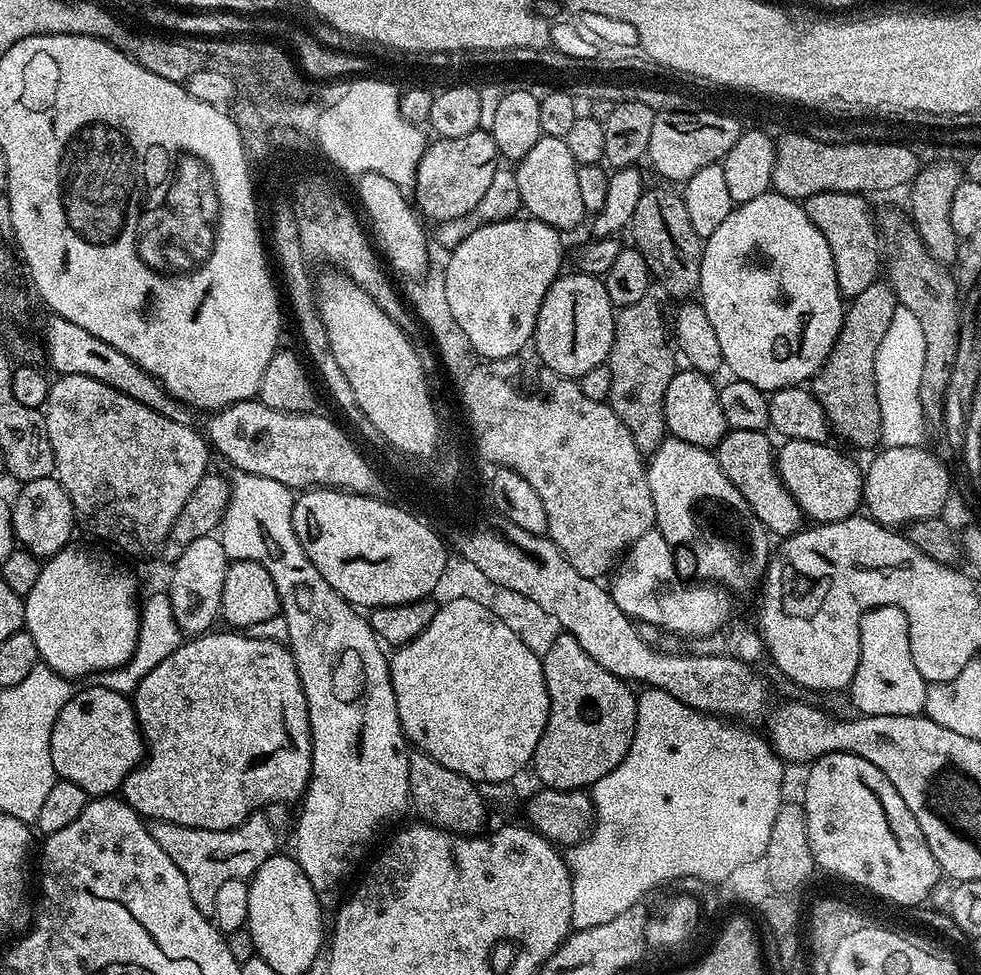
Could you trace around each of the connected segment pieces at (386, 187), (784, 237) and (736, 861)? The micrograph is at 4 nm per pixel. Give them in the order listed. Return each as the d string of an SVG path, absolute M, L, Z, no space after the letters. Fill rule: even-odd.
M373 172L363 173L359 177L360 185L356 192L360 195L360 200L364 203L363 215L368 215L367 223L370 225L371 235L375 243L380 243L379 251L384 251L383 259L393 264L398 271L408 272L416 276L419 272L424 272L428 268L428 236L424 233L424 228L420 225L420 220L416 217L414 209L408 205L405 189L399 188L390 178L382 178L382 174ZM372 223L372 228L371 224ZM376 235L376 236L375 236ZM377 240L377 241L376 241Z
M775 190L763 192L758 198L754 198L745 204L737 204L732 213L703 241L703 256L701 258L701 280L698 291L699 303L703 304L706 310L706 318L714 326L714 334L718 334L718 346L722 346L722 358L724 368L732 371L731 375L737 380L750 382L750 386L758 386L766 394L771 394L780 388L795 388L811 381L817 370L824 364L824 359L832 352L840 331L844 325L844 313L846 311L846 297L840 293L840 287L834 274L834 258L830 254L830 246L810 222L810 218L804 213L803 207L795 199L780 196Z
M645 687L636 698L636 729L634 730L634 742L626 754L623 762L610 774L598 778L596 784L591 785L590 795L594 809L594 827L588 835L578 844L573 844L567 849L566 859L568 870L572 874L572 926L573 929L581 929L598 926L600 923L610 922L618 918L632 904L639 904L651 888L664 884L667 880L679 881L681 878L692 877L701 882L718 880L724 882L732 870L738 866L748 864L751 860L761 859L770 842L770 830L774 826L774 818L778 814L782 797L780 787L784 784L785 761L778 755L777 749L771 743L768 744L756 732L748 728L739 728L736 724L727 724L727 719L716 714L700 712L678 698L674 698L669 692L663 692L660 688Z

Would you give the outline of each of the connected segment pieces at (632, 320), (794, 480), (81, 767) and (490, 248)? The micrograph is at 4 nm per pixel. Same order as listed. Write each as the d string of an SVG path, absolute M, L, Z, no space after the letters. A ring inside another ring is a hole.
M667 290L652 292L634 305L616 312L614 342L607 358L613 385L607 403L620 416L627 430L633 435L634 445L643 454L651 454L666 439L664 399L666 386L678 370L678 352L670 335L670 324L664 321L664 303L669 299Z
M796 439L781 443L776 452L780 476L803 510L817 523L832 523L855 515L863 503L864 477L857 464L829 443Z
M99 686L84 688L81 692L79 689L72 695L70 702L62 706L50 738L50 758L57 777L82 786L92 798L115 793L145 752L133 701Z
M521 218L495 220L492 224L484 224L481 228L476 228L463 242L455 245L455 247L451 249L452 257L449 258L448 265L444 268L443 303L450 306L450 311L454 316L454 320L457 322L458 326L462 328L463 333L466 334L466 338L469 339L473 353L475 353L477 357L483 358L485 361L519 357L527 344L529 347L530 341L533 339L536 331L536 315L538 314L538 310L542 306L542 302L546 298L550 286L562 272L560 263L564 260L564 244L560 241L561 233L557 231L557 229L550 227L549 224L544 224L541 220L533 220L531 218L520 219Z

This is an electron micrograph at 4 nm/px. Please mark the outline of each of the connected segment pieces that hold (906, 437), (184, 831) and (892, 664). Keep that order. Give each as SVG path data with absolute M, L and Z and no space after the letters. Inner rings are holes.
M898 306L894 310L890 330L886 330L882 346L878 346L874 362L878 406L882 414L880 439L887 447L920 446L925 443L926 425L922 402L918 398L918 386L922 386L922 362L926 362L926 338L922 326L910 310Z
M253 814L238 828L227 828L221 832L201 828L177 828L165 820L153 820L148 824L148 833L166 850L170 862L182 870L186 886L190 886L190 898L203 916L214 914L214 894L230 878L251 878L272 856L277 855L276 832L264 814Z
M898 607L874 608L864 613L858 637L860 661L850 685L859 713L866 716L916 716L925 708L928 683L914 662L911 625Z

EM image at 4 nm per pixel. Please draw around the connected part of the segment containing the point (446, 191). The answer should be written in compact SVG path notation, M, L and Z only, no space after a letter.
M477 130L470 134L462 134L462 138L436 138L433 141L433 144L431 141L425 147L420 166L416 169L416 184L424 195L424 204L434 215L440 216L441 221L467 216L478 206L478 202L484 200L486 190L490 190L490 186L498 180L498 167L496 168L498 153L492 133Z

